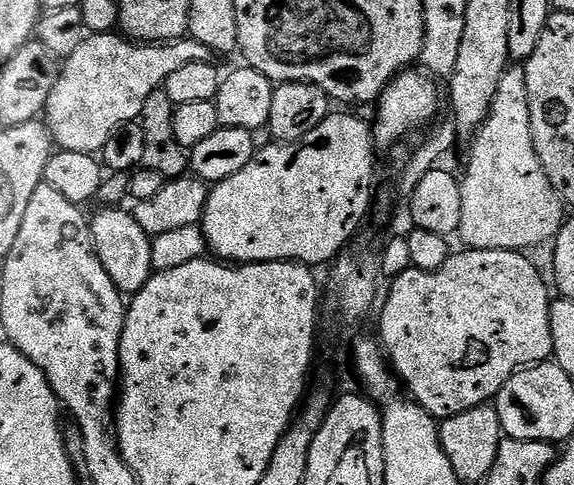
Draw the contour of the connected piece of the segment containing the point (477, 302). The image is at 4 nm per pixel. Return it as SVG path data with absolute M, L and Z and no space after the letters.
M467 248L462 251L456 251L445 262L445 266L441 266L435 272L422 272L419 268L411 267L409 270L405 270L405 274L394 277L390 281L391 289L387 292L383 313L379 316L377 339L394 375L401 381L406 395L439 422L448 420L450 416L456 416L470 408L477 408L494 401L511 376L528 366L544 363L553 352L553 338L551 337L551 301L553 296L552 293L547 293L547 284L543 281L542 274L535 269L534 262L526 260L526 255L523 252L477 250L476 248Z

